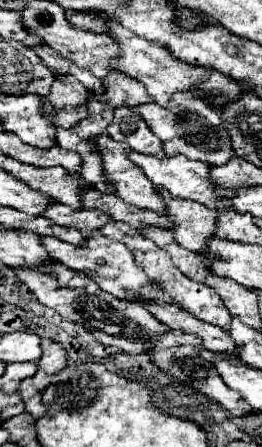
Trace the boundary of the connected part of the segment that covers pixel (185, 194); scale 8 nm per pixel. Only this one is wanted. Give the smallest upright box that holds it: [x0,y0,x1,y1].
[129,152,233,210]

